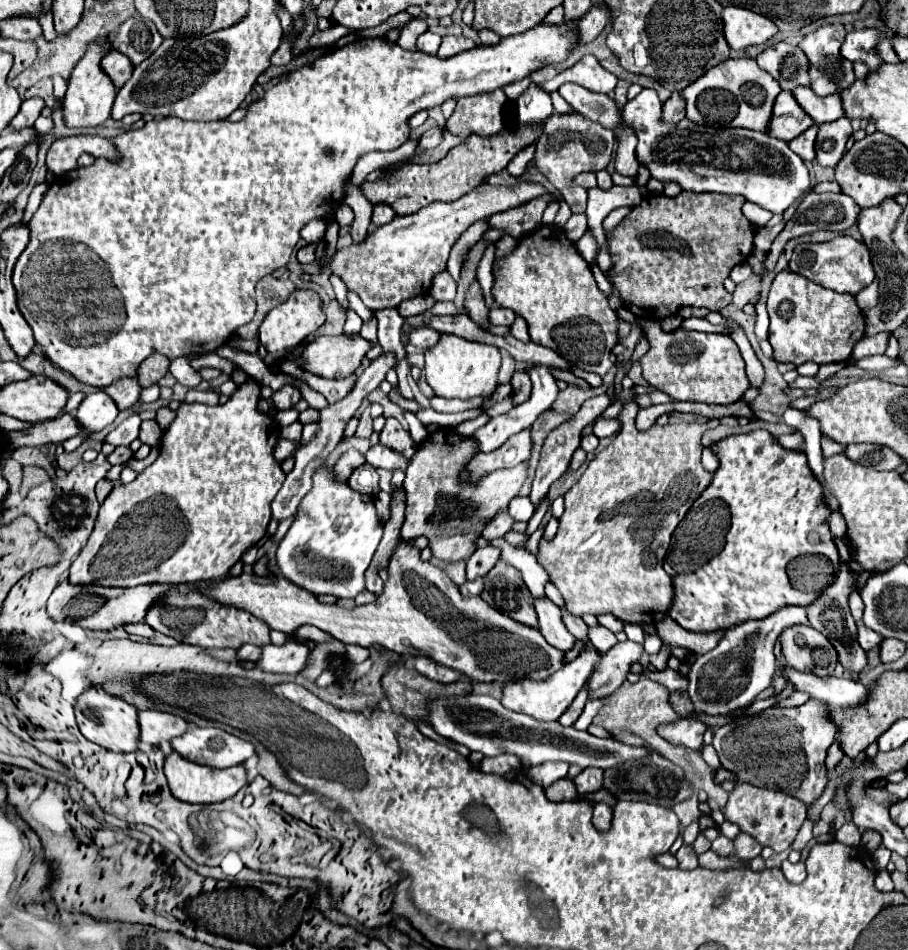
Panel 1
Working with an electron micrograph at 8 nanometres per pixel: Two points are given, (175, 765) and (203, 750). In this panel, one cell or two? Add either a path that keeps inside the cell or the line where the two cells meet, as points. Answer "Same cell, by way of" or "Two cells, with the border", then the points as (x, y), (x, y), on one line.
Two cells, with the border (174, 751), (177, 751), (177, 754), (190, 761), (220, 769), (245, 763)

